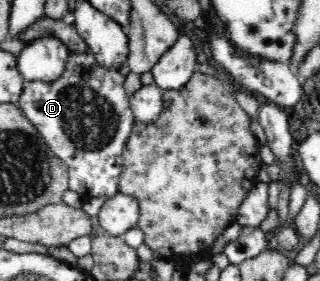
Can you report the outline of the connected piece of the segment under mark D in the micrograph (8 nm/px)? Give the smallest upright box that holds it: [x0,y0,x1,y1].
[18,50,135,202]

